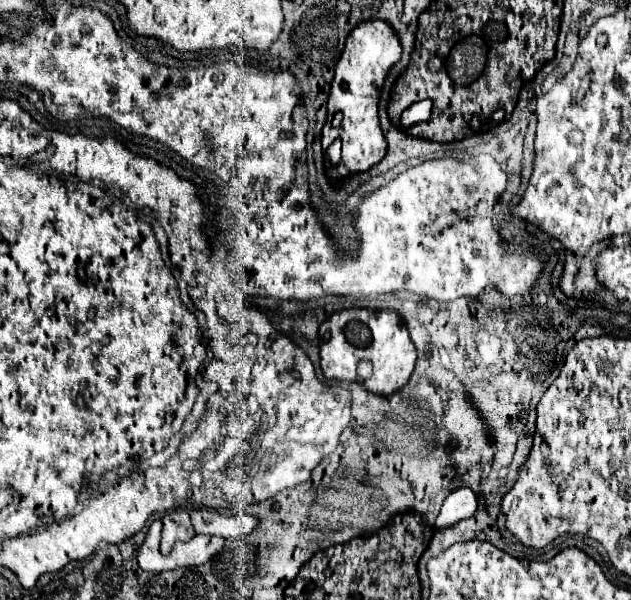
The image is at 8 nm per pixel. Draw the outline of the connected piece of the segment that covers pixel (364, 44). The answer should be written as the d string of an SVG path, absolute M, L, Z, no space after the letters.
M369 19L361 21L347 37L345 49L339 57L335 67L335 79L331 83L329 93L329 117L327 125L323 127L323 149L341 137L343 141L343 155L339 165L327 165L325 173L331 181L339 181L345 175L367 171L369 167L377 165L387 153L387 141L379 125L379 99L383 91L383 83L391 71L391 67L401 59L403 47L397 33L387 21Z

